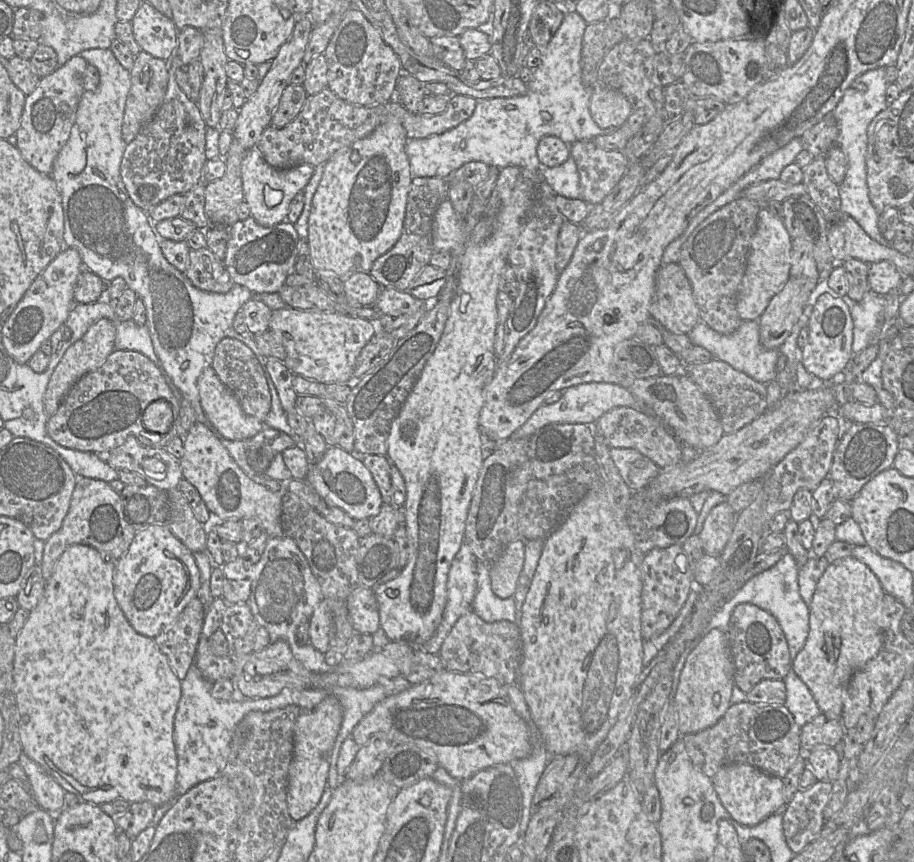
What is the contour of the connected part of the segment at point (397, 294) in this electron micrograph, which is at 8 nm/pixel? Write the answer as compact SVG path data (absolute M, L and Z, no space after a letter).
M382 287L374 307L381 317L395 318L403 314L413 314L425 301L412 296L409 291L399 291L393 287Z

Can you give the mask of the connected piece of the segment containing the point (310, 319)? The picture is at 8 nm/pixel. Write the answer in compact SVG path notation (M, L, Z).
M285 307L272 312L269 330L283 345L286 351L283 363L293 374L320 383L352 383L356 359L378 327L371 320L338 312Z

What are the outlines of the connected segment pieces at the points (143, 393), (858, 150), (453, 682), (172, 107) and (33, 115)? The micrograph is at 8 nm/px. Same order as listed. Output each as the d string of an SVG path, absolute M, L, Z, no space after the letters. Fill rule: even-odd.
M115 349L100 368L84 375L72 386L61 402L57 412L49 417L47 433L61 446L104 456L113 449L123 445L129 435L133 435L145 447L166 448L171 440L178 435L179 424L180 401L167 384L164 375L157 365L138 351ZM159 399L168 401L172 406L174 422L170 431L166 434L151 432L143 425L145 409L151 402Z
M885 67L868 70L851 83L832 112L832 117L839 129L836 145L843 150L847 158L845 178L839 184L842 215L852 217L873 240L883 245L891 243L888 243L883 238L878 227L879 213L870 201L867 184L866 155L868 127L872 120L888 106L886 101L888 85L885 77Z
M444 670L380 701L354 727L351 737L361 747L375 733L385 732L394 744L412 744L434 755L439 767L463 781L485 768L524 759L532 752L528 726L515 712L506 687L494 678Z
M176 55L166 62L168 62L169 78L163 103L134 140L127 144L121 161L121 178L125 188L134 204L143 211L150 211L169 197L185 194L195 185L203 182L202 170L207 162L205 154L207 125L197 103L191 100L176 82L177 69L185 69L186 66L182 65Z
M80 55L40 79L35 90L26 96L17 145L24 160L44 175L51 175L53 163L68 141L76 120L79 101L84 93L84 75L88 62Z

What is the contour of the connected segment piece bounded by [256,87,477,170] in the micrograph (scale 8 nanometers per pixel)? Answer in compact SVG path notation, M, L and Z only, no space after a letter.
M326 87L315 95L308 95L297 117L285 127L275 128L269 125L257 142L256 148L264 160L276 169L285 170L300 165L315 167L326 163L339 150L369 136L382 124L399 123L404 127L408 139L423 139L457 127L471 117L476 104L477 100L473 97L452 94L442 113L422 116L412 114L394 98L382 104L364 107L340 99Z

